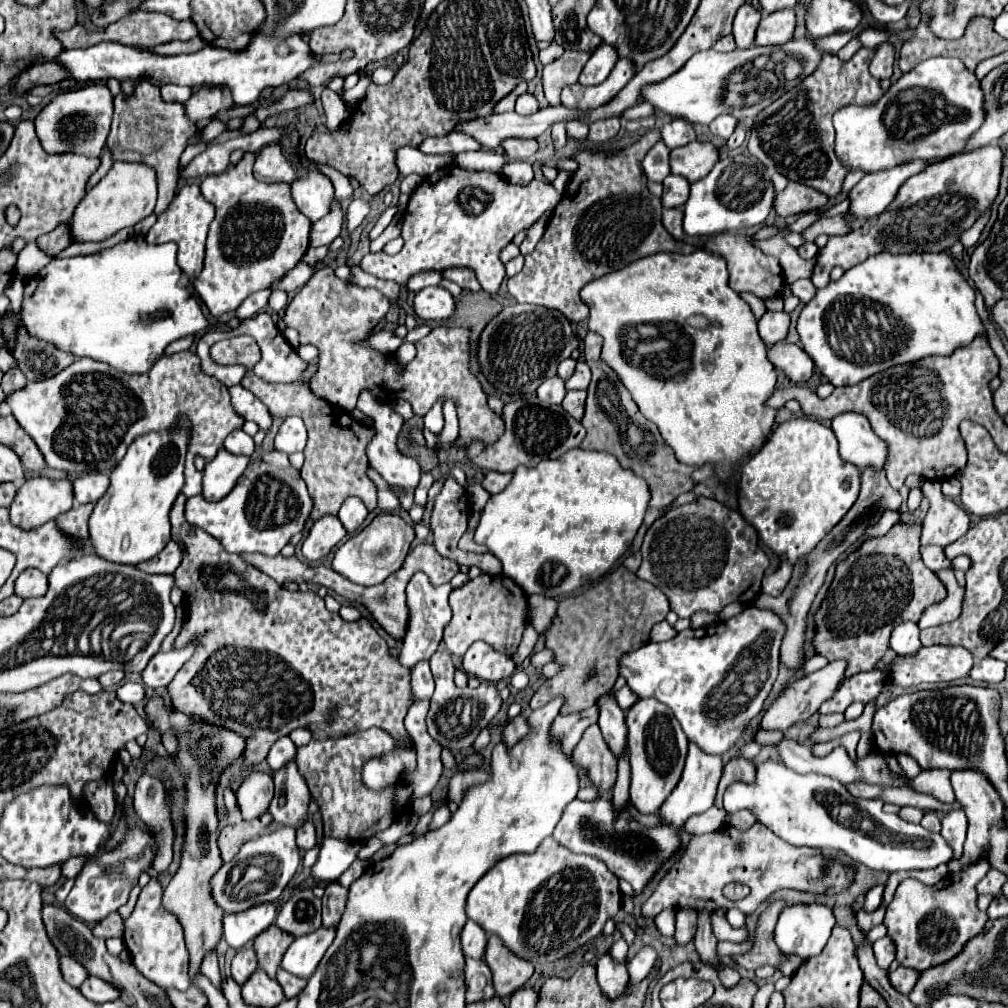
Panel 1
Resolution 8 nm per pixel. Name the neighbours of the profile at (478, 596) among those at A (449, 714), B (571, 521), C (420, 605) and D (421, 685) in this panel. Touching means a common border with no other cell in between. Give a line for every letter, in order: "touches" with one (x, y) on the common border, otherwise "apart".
A: touches (449, 653)
B: touches (515, 582)
C: touches (450, 618)
D: apart

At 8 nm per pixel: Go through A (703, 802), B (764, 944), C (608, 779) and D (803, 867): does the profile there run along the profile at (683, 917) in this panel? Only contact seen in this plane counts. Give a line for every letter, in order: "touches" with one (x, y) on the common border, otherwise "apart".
A: apart
B: apart
C: apart
D: touches (690, 907)

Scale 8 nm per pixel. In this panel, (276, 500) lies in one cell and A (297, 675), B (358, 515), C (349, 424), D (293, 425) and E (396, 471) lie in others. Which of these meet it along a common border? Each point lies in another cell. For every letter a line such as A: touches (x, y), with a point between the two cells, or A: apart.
A: touches (206, 532)
B: apart
C: touches (308, 493)
D: touches (280, 450)
E: apart

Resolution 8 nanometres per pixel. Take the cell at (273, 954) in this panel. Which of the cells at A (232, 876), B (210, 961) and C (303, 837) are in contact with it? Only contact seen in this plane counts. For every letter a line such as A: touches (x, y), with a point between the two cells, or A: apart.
A: apart
B: apart
C: apart

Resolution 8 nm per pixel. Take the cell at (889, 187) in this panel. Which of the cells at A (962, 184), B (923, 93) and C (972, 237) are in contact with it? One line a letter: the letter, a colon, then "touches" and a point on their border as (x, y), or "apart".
A: touches (901, 187)
B: touches (904, 162)
C: apart

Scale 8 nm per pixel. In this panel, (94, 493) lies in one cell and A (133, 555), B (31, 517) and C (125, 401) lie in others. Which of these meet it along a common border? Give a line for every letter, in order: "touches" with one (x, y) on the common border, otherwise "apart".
A: touches (106, 490)
B: touches (73, 491)
C: touches (93, 471)

